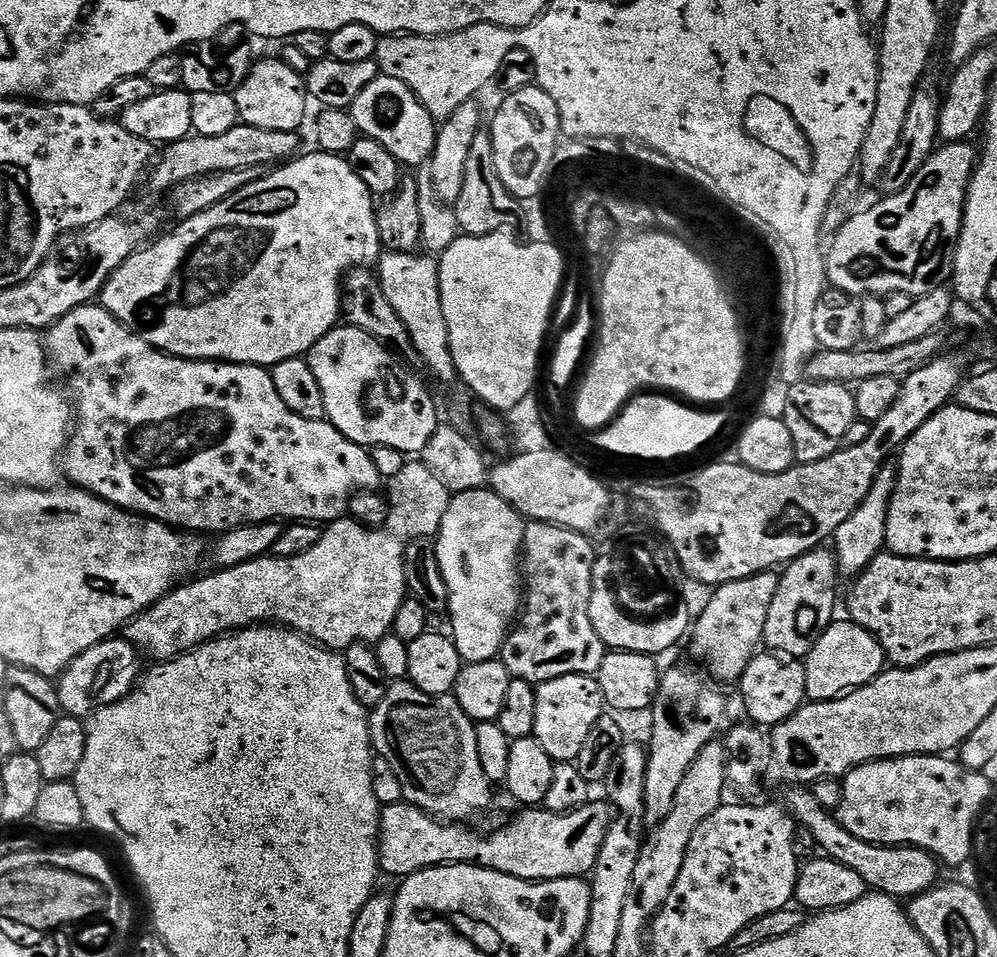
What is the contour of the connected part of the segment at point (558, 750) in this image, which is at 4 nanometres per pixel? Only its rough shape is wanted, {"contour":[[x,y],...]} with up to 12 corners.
{"contour":[[596,676],[536,685],[534,738],[574,762],[606,705]]}

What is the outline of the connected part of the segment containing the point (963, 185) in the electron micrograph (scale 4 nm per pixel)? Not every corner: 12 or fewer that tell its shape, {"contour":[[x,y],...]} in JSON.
{"contour":[[939,147],[831,237],[827,283],[913,298],[953,279],[976,169]]}

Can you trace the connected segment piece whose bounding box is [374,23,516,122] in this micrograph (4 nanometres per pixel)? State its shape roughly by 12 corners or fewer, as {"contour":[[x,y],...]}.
{"contour":[[515,31],[388,34],[379,71],[437,121],[501,73]]}

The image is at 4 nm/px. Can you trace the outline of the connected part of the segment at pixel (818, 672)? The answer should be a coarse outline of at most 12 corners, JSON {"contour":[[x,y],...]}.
{"contour":[[837,619],[804,660],[808,700],[839,700],[886,668],[882,646]]}

